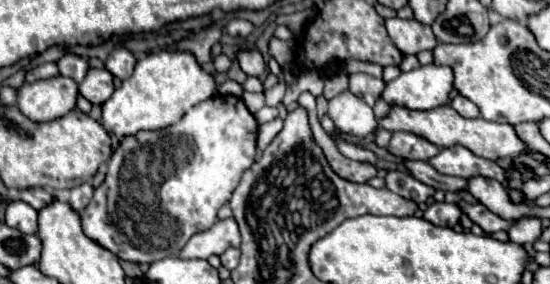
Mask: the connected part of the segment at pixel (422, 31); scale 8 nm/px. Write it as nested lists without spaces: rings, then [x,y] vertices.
[[[396,16],[386,20],[386,30],[402,54],[418,54],[422,50],[432,50],[438,44],[432,28],[418,20],[402,20]]]

